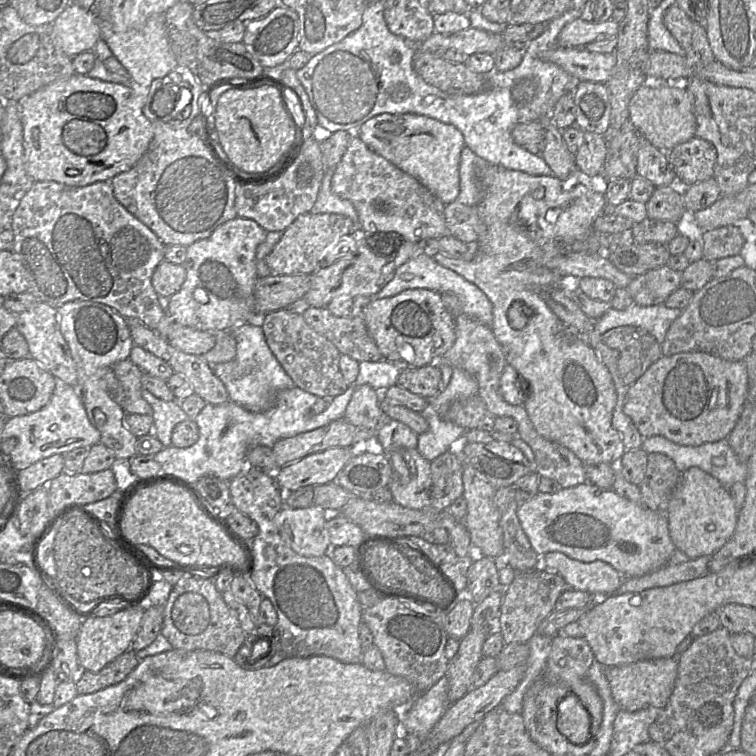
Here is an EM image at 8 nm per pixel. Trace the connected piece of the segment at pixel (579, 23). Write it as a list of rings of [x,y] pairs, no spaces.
[[[581,18],[568,22],[558,36],[558,45],[584,47],[590,42],[617,37],[619,23],[609,19],[602,23],[591,23]]]

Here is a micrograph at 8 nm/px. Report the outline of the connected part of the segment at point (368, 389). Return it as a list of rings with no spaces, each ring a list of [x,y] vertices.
[[[370,385],[357,386],[343,418],[354,426],[379,428],[385,421],[381,396]]]

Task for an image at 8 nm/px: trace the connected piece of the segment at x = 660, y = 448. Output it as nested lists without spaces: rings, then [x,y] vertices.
[[[651,436],[643,439],[640,447],[647,454],[662,453],[669,457],[682,474],[691,467],[698,467],[716,478],[726,489],[736,482],[744,483],[747,475],[747,463],[738,459],[727,439],[718,442],[705,443],[700,446],[685,446],[671,442],[663,436]]]

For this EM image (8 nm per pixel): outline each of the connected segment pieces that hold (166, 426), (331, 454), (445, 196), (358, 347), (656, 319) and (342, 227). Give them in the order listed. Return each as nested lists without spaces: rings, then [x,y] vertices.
[[[142,389],[144,400],[152,407],[153,432],[152,434],[160,441],[163,447],[172,446],[171,436],[174,427],[188,418],[180,406],[180,401],[164,401],[148,390]]]
[[[333,447],[286,464],[274,473],[279,488],[293,492],[305,486],[336,481],[340,471],[356,454],[356,448]]]
[[[381,113],[364,122],[355,134],[377,154],[415,177],[444,204],[458,197],[459,164],[465,141],[455,126],[415,113]]]
[[[310,307],[302,316],[312,329],[331,341],[341,354],[358,362],[384,359],[363,317],[337,317],[327,307]]]
[[[634,303],[624,310],[609,308],[594,321],[594,327],[599,335],[619,326],[639,327],[649,332],[661,344],[670,325],[681,313],[682,310],[668,308],[664,304],[640,306]]]
[[[305,213],[299,215],[281,234],[281,238],[265,258],[272,275],[312,274],[325,265],[328,252],[337,242],[353,232],[351,218],[336,213]]]

